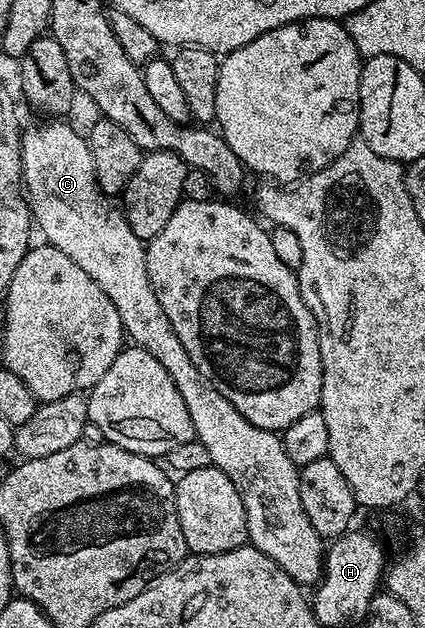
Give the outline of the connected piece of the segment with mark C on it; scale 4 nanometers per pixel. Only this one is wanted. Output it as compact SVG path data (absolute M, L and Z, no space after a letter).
M40 120L35 126L26 126L22 131L22 181L24 183L24 193L26 201L30 208L30 217L33 225L42 229L42 234L47 243L56 248L60 248L60 252L64 252L64 256L69 256L72 260L76 260L76 264L80 264L80 268L84 268L84 272L88 272L88 276L92 276L92 280L96 280L96 284L100 284L100 288L104 292L104 296L108 296L108 300L112 300L112 304L116 304L116 312L120 312L120 320L125 337L129 339L133 345L144 348L148 352L152 352L152 356L156 356L156 360L160 360L160 364L164 364L164 368L168 368L168 376L172 376L172 384L176 384L176 388L180 392L180 396L184 396L184 408L188 408L188 416L192 420L192 428L194 436L200 444L204 444L204 448L208 448L208 456L210 461L216 468L220 468L220 472L224 472L224 476L228 476L228 480L232 480L232 484L236 484L236 488L240 492L240 496L244 500L244 512L246 513L246 536L249 545L255 546L260 552L264 552L272 560L276 560L276 564L280 564L280 568L284 568L284 572L288 572L288 576L292 576L292 580L296 580L298 585L303 588L313 587L321 582L324 573L324 539L316 532L316 528L312 528L312 520L308 520L308 515L304 512L304 504L300 504L300 488L298 487L299 467L286 454L286 449L282 443L281 437L273 430L265 430L264 428L256 428L256 424L249 422L244 416L240 416L240 412L236 412L236 408L228 400L224 400L224 396L220 396L220 392L216 392L214 383L210 382L204 376L200 376L200 372L196 368L196 364L192 364L192 360L188 356L188 352L184 352L184 344L180 344L180 336L176 336L176 328L172 328L172 320L168 320L168 316L164 313L164 308L160 308L160 300L156 300L156 292L152 288L152 280L148 276L148 268L146 267L146 246L143 239L136 236L136 232L132 232L132 228L128 228L126 216L122 213L117 205L114 206L109 197L103 194L102 189L98 186L96 180L96 172L92 164L92 152L90 151L89 141L85 137L82 138L69 126L66 120Z

